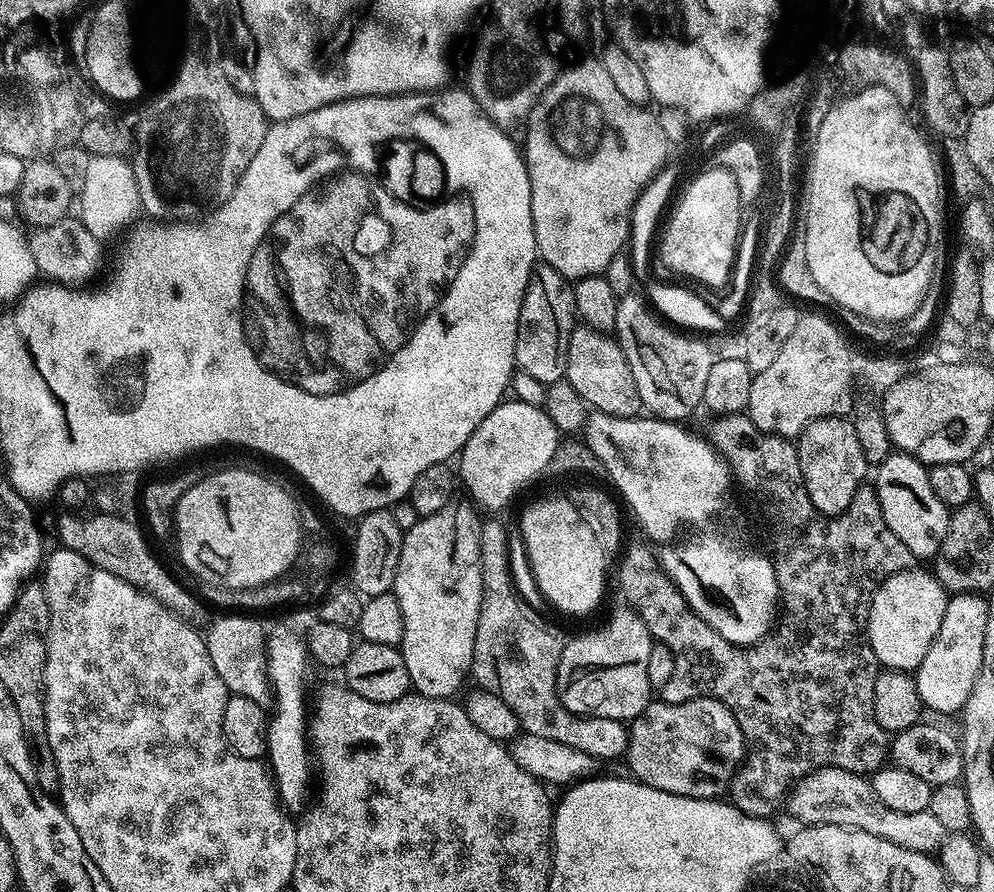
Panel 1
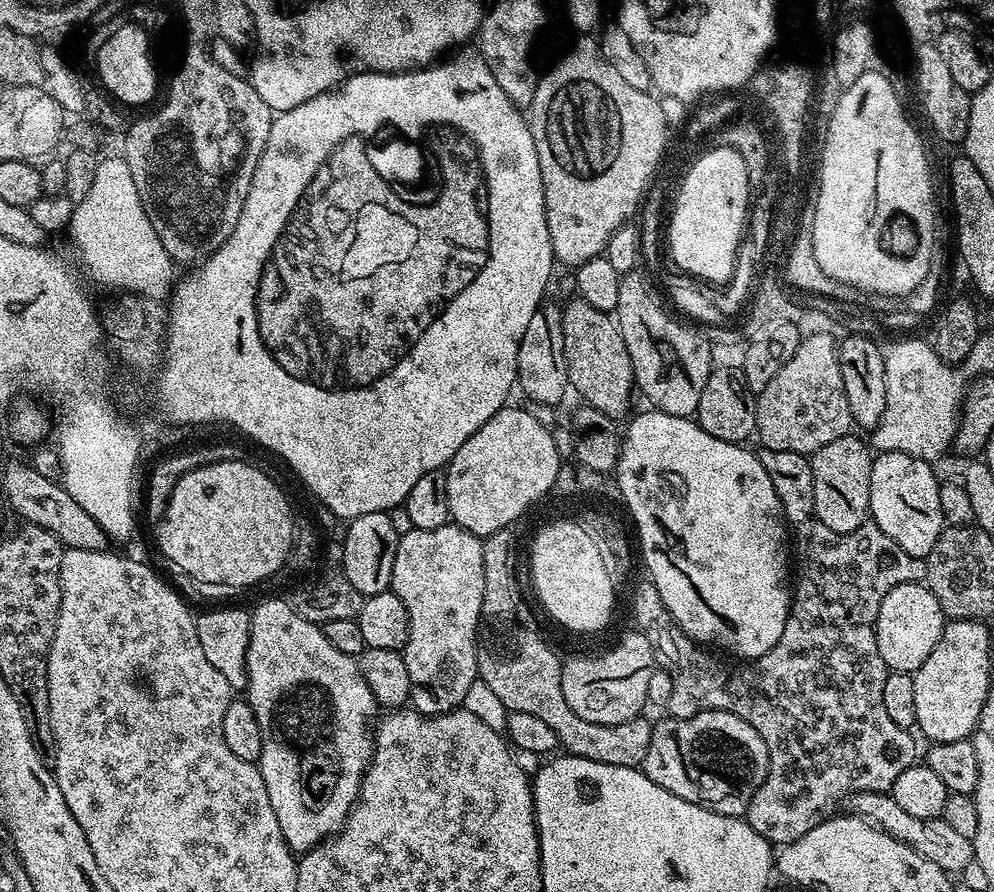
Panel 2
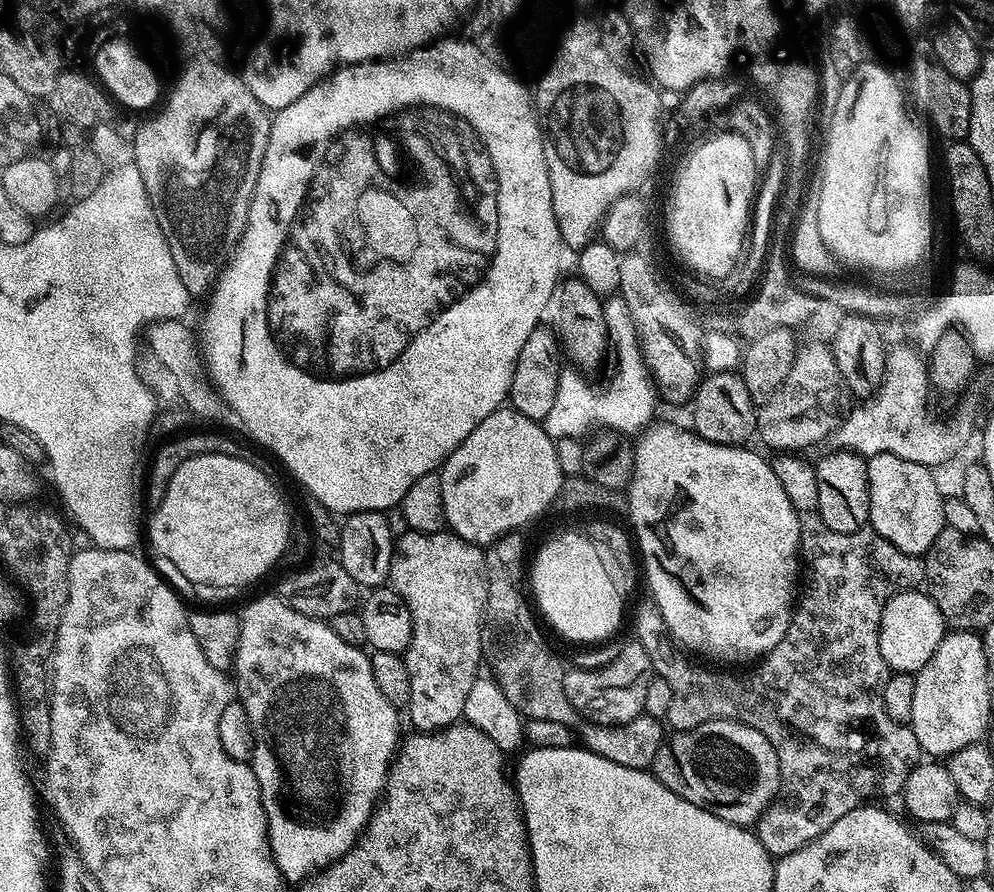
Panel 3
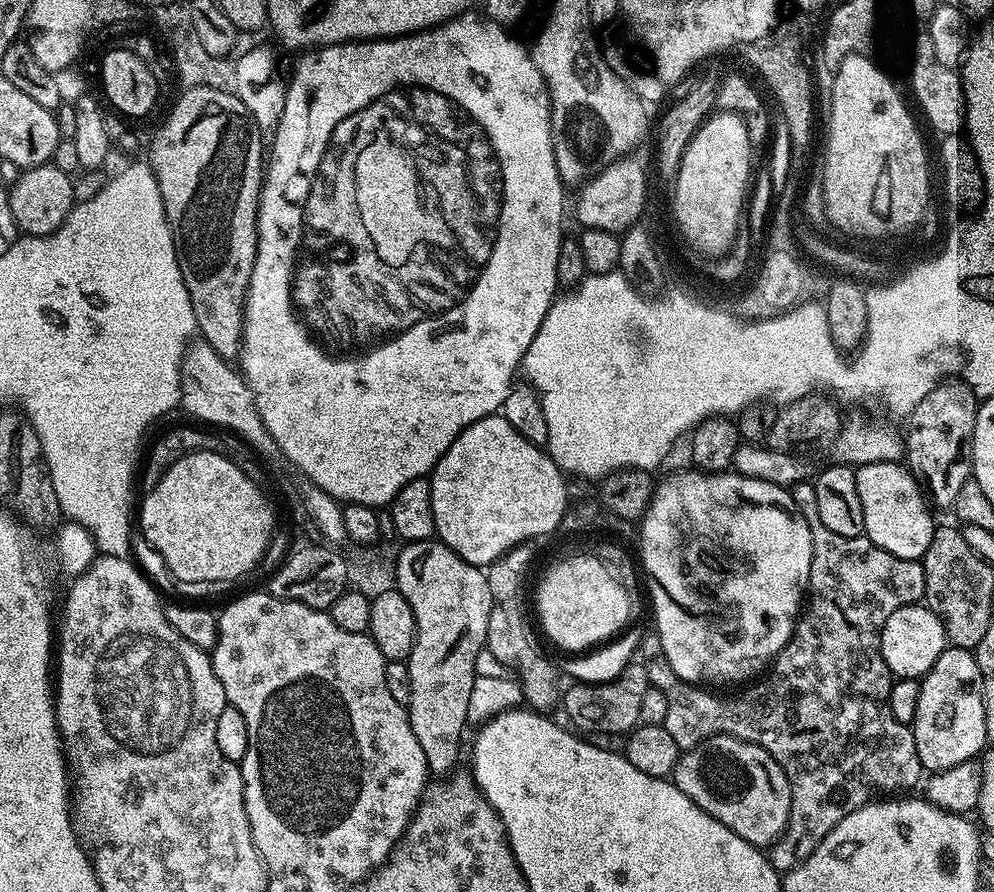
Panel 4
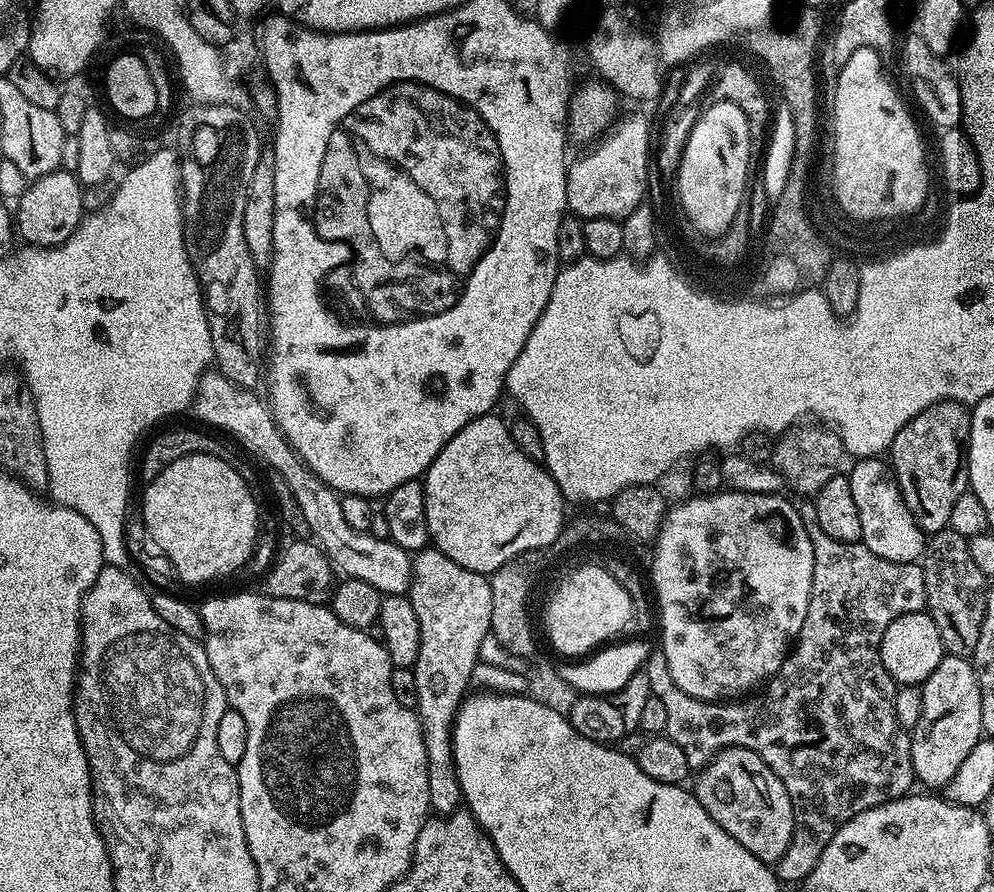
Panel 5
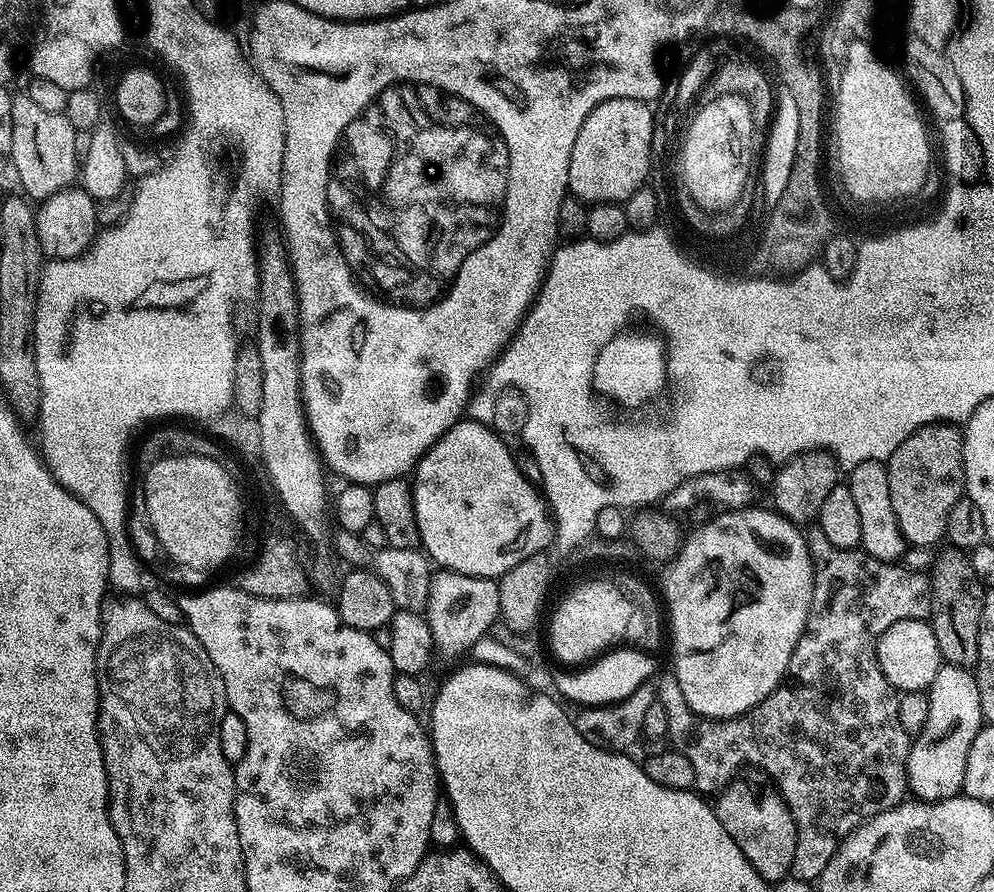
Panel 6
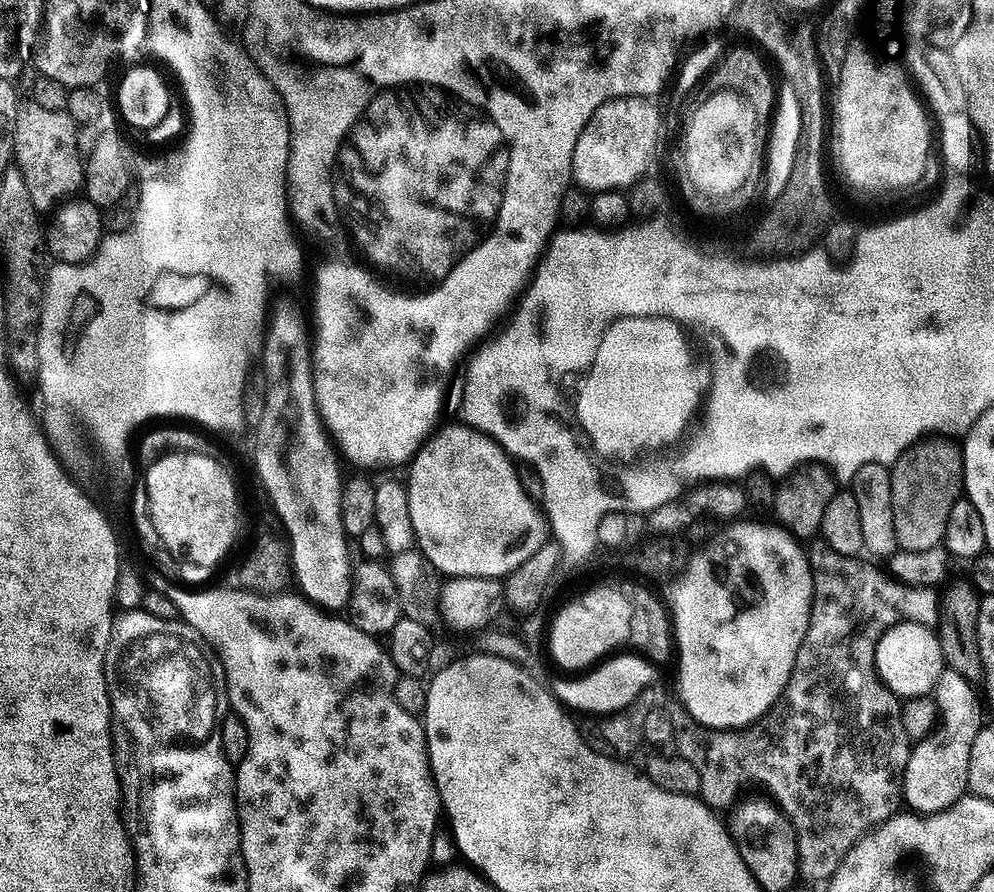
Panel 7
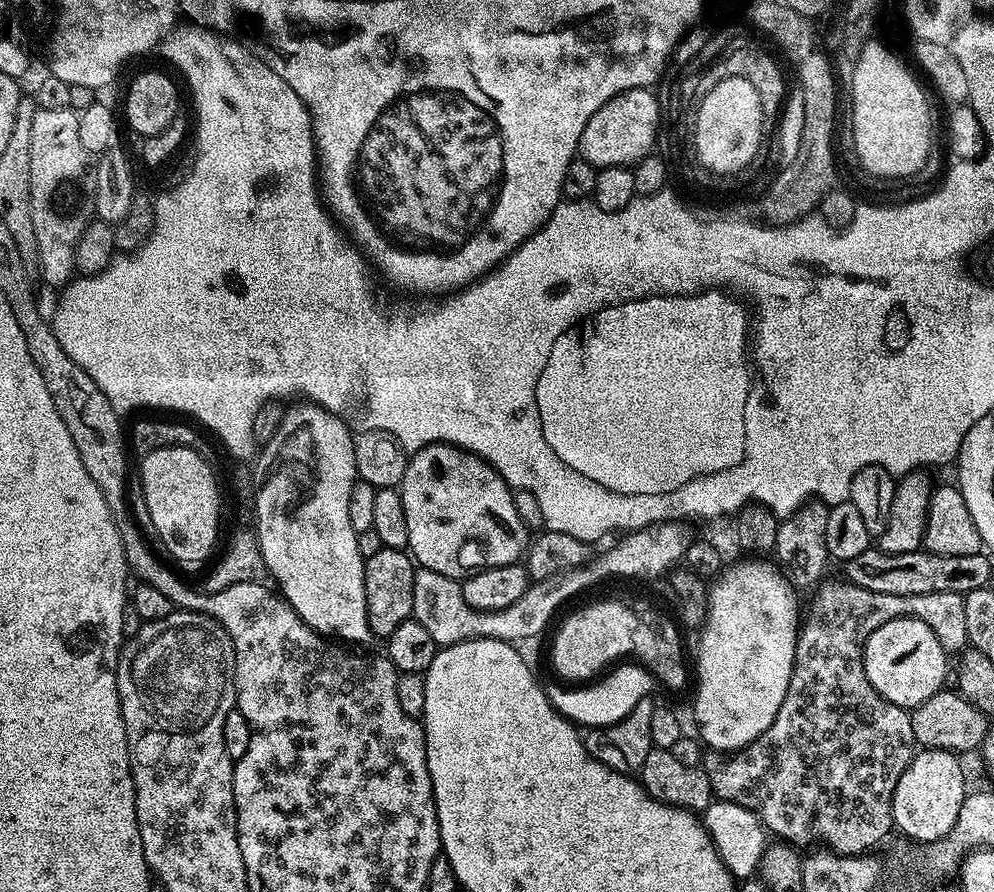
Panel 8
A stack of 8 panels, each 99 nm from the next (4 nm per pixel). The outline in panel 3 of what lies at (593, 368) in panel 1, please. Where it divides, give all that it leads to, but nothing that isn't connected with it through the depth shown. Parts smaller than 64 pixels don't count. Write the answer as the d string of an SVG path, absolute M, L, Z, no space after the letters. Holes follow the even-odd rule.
M579 274L565 275L557 280L546 310L542 310L542 321L556 333L559 343L572 354L573 358L588 364L600 359L604 350L610 346L608 323L604 318L605 305ZM568 276L568 277L567 277ZM568 347L568 348L567 348Z

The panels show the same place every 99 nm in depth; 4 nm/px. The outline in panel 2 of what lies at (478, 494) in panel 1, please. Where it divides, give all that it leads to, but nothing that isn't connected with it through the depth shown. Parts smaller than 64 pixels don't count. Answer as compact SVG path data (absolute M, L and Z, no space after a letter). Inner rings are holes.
M505 406L462 442L462 450L446 465L446 498L450 498L450 520L459 528L485 537L495 532L505 531L527 510L549 491L556 487L556 475L562 467L556 440L548 433L548 428L536 416L531 416L524 408Z

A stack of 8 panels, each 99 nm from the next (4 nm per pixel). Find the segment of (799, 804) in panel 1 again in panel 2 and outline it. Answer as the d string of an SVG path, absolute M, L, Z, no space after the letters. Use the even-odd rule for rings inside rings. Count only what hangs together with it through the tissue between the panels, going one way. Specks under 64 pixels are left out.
M854 792L847 797L847 811L853 816L858 816L869 824L875 824L876 827L884 829L886 834L890 834L898 842L910 846L922 858L934 862L944 872L949 874L963 873L967 864L973 863L972 841L968 840L963 834L957 834L950 827L950 822L943 818L931 820L930 818L913 818L907 810L902 810L898 802L894 802L891 794L886 792Z

